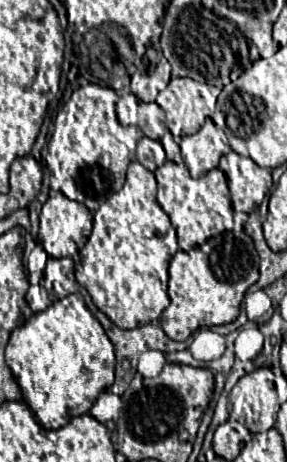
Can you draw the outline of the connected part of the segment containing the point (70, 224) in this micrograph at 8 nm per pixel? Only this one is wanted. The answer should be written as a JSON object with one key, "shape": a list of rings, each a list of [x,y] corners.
{"shape":[[[52,193],[41,209],[38,239],[50,257],[74,257],[88,241],[88,235],[92,231],[92,219],[94,213],[86,205],[72,201],[62,193]]]}

